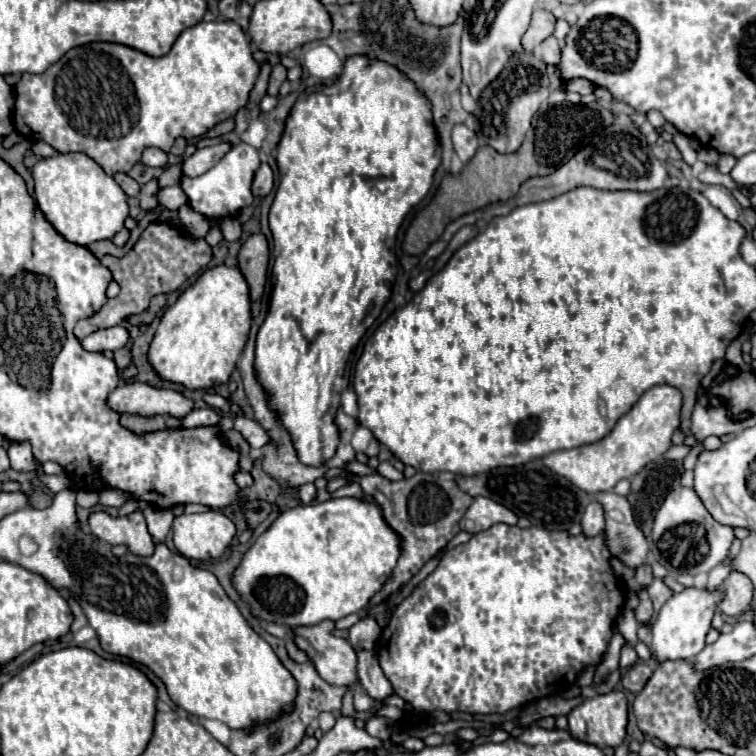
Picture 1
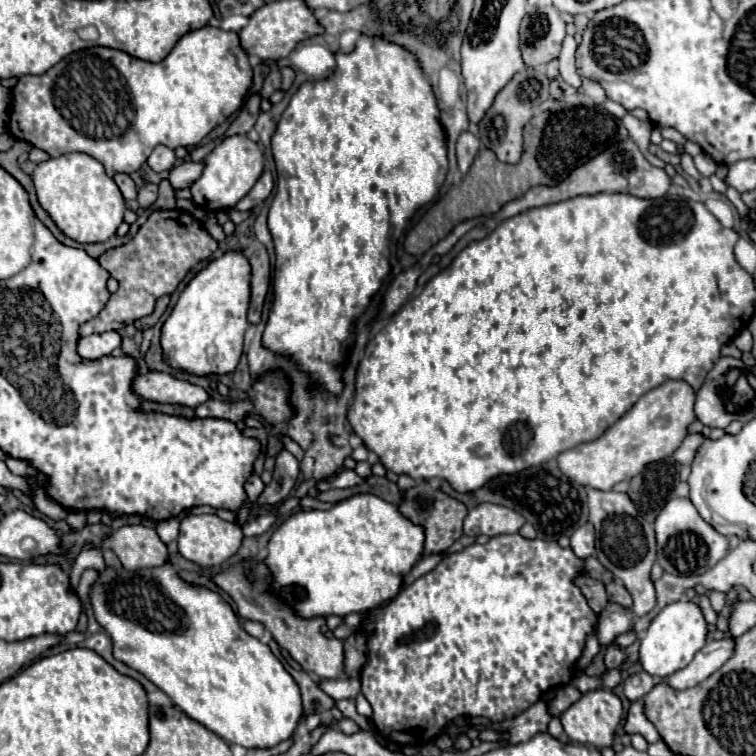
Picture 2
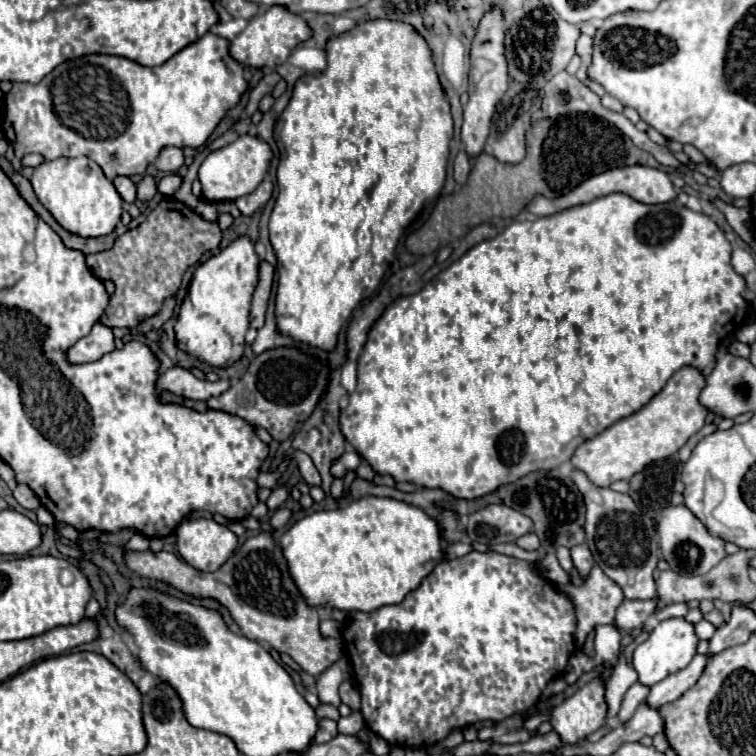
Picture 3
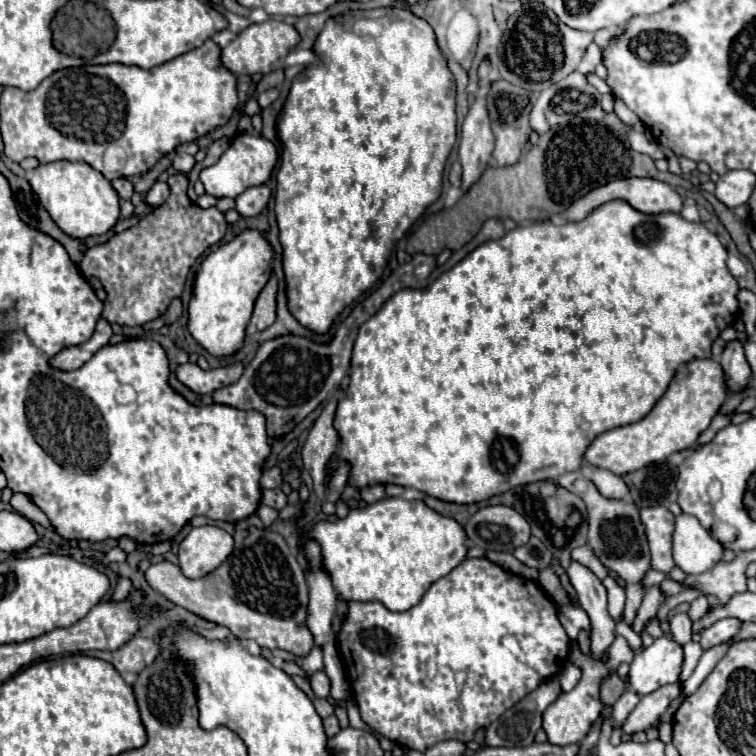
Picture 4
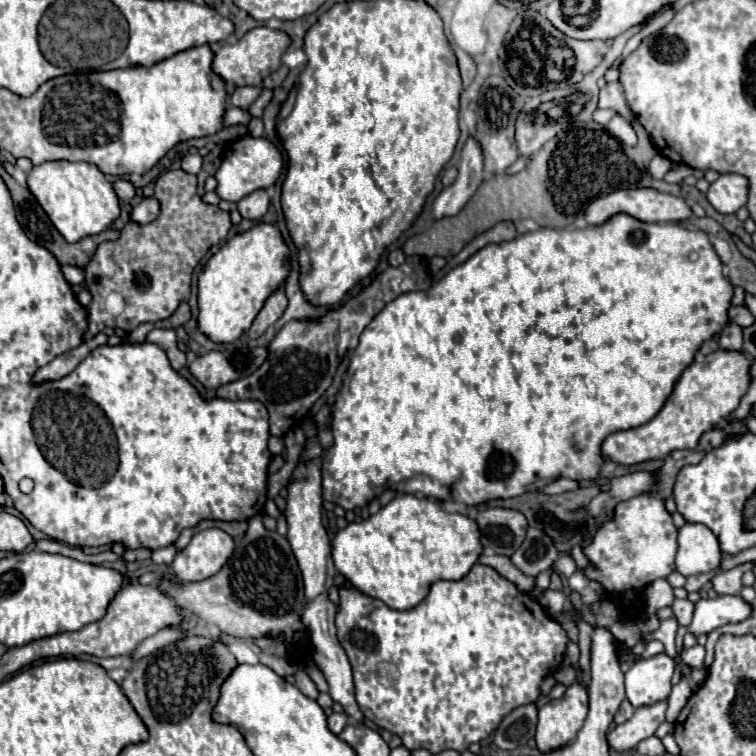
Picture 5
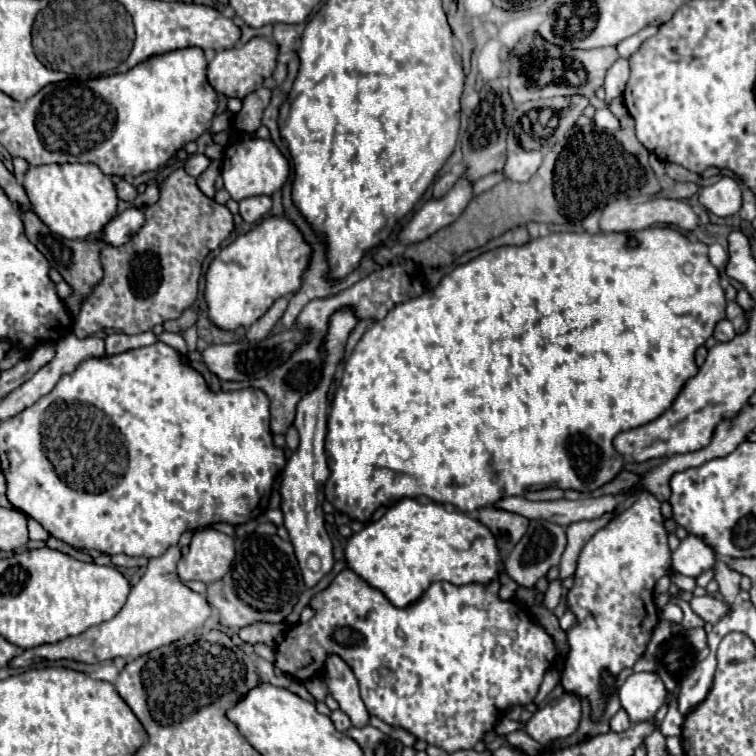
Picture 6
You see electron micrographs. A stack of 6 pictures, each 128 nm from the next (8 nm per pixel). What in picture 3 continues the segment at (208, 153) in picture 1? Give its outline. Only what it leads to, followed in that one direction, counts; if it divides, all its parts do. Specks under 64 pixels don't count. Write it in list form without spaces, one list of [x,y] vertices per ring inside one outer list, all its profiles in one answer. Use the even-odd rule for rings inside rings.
[[[168,174],[168,176],[164,176],[164,178],[158,182],[158,192],[166,194],[166,196],[172,196],[172,194],[180,188],[180,184],[182,184],[182,176],[178,176],[178,174]]]

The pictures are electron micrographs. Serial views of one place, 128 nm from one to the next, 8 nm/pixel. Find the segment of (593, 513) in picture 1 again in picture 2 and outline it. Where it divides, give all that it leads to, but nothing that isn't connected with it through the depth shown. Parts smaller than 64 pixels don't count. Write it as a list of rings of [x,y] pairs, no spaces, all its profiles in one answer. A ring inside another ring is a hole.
[[[586,522],[582,524],[570,538],[570,546],[572,550],[576,552],[576,556],[580,558],[588,558],[594,554],[594,528],[592,528],[592,522]]]

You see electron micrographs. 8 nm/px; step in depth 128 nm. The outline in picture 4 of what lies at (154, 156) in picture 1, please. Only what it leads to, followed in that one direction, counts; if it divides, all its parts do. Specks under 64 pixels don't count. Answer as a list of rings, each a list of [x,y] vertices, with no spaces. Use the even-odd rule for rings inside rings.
[[[182,150],[172,152],[172,154],[170,154],[170,160],[172,160],[172,168],[174,168],[176,172],[188,174],[188,172],[192,170],[192,166],[194,166],[194,156],[190,156],[190,154],[182,152]]]

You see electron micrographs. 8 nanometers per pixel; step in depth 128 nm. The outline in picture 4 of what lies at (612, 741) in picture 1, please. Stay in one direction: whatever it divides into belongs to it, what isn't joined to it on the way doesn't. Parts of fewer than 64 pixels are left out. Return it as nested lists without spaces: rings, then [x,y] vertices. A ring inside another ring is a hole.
[[[652,586],[652,588],[646,592],[640,608],[636,610],[636,616],[634,616],[634,622],[632,622],[632,630],[634,630],[634,632],[640,632],[642,626],[646,624],[646,620],[652,620],[652,618],[656,616],[656,612],[658,612],[658,608],[662,606],[664,600],[666,600],[666,598],[662,596],[662,592],[660,592],[656,586]],[[616,636],[616,640],[612,642],[612,646],[608,648],[608,654],[606,654],[606,660],[596,660],[596,658],[590,658],[586,654],[580,652],[580,648],[576,644],[572,644],[572,652],[570,652],[570,658],[574,664],[578,664],[582,668],[582,678],[578,682],[578,686],[570,692],[564,692],[554,704],[550,704],[544,712],[544,730],[548,734],[548,742],[552,744],[558,744],[558,746],[568,746],[568,744],[578,744],[586,738],[586,734],[592,730],[592,726],[596,724],[596,720],[600,718],[600,712],[602,712],[602,702],[600,702],[600,682],[604,678],[608,678],[610,674],[616,672],[616,668],[624,662],[630,662],[634,656],[634,652],[630,650],[626,638],[622,636]]]

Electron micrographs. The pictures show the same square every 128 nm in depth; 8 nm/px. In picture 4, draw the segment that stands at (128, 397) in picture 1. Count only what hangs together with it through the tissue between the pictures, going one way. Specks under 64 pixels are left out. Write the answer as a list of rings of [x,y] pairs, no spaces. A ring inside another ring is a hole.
[[[186,362],[176,368],[176,378],[198,394],[210,394],[218,388],[234,384],[242,376],[242,372],[244,372],[244,364],[232,364],[226,368],[204,372],[198,364]]]

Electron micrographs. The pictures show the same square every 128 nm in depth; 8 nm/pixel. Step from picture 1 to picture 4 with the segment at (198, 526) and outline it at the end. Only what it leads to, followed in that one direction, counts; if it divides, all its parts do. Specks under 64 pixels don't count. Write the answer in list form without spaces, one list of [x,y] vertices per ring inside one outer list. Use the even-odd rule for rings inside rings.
[[[218,526],[192,528],[180,542],[180,568],[188,578],[202,578],[216,570],[234,548],[234,540]]]

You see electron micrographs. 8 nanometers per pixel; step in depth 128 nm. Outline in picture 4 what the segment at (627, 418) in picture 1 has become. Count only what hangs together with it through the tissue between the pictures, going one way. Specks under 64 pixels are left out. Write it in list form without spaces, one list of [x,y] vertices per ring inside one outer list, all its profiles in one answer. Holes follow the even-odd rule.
[[[692,360],[674,374],[664,396],[642,420],[612,428],[596,436],[596,440],[584,452],[584,460],[596,468],[614,472],[616,476],[640,470],[648,466],[648,462],[662,462],[672,452],[692,448],[700,432],[708,428],[720,404],[728,396],[730,394],[724,386],[724,372],[720,364],[714,360]]]

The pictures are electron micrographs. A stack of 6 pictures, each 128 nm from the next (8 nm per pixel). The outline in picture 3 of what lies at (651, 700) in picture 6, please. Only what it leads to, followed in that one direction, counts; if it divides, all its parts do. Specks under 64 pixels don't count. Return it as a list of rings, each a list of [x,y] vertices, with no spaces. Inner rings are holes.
[[[668,618],[662,620],[652,632],[650,636],[634,650],[634,660],[632,666],[638,672],[638,680],[646,686],[654,686],[656,682],[664,680],[666,676],[686,668],[690,664],[690,660],[696,654],[696,646],[698,646],[698,636],[694,630],[694,624],[690,624],[684,618]]]

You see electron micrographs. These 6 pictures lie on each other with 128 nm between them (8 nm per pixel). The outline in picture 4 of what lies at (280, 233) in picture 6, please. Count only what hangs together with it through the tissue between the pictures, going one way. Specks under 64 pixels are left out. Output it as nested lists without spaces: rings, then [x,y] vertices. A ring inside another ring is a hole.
[[[244,230],[232,242],[210,252],[196,274],[192,300],[188,304],[188,332],[212,356],[232,356],[240,350],[254,302],[270,278],[272,250],[258,230]]]

